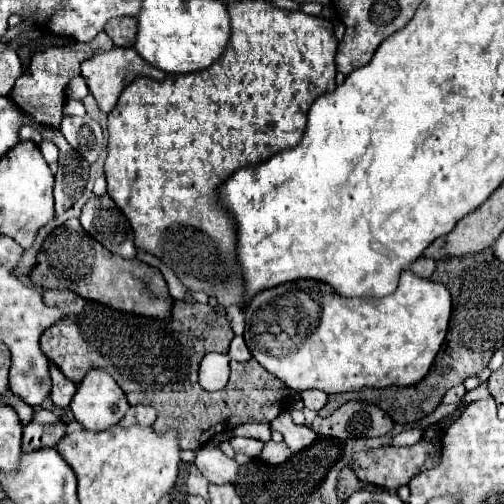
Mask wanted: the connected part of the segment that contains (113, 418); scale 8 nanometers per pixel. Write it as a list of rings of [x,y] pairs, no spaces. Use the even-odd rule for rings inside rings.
[[[91,370],[79,384],[69,408],[83,428],[103,432],[125,416],[129,402],[107,372]]]

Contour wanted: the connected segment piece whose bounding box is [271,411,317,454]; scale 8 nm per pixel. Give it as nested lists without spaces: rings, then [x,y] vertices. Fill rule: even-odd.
[[[283,411],[273,422],[271,422],[273,430],[279,430],[285,438],[285,444],[289,446],[289,450],[293,454],[301,452],[303,448],[307,448],[309,444],[313,444],[313,440],[317,438],[317,434],[311,428],[303,428],[303,426],[295,426],[291,422],[291,416],[288,411]]]

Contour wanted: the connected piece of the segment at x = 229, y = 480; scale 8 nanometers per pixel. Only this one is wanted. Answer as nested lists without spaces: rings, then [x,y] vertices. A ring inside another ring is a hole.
[[[209,444],[197,450],[195,466],[211,484],[235,484],[237,482],[239,464],[227,458],[219,448],[213,448]]]

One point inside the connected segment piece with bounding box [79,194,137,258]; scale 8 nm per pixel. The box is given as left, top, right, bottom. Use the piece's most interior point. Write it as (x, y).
(101, 218)

